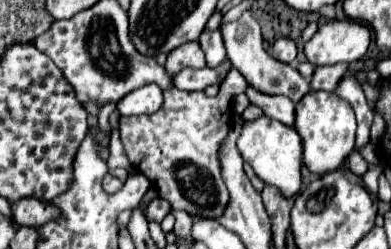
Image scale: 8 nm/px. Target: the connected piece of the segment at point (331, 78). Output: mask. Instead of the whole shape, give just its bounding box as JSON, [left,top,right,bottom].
[311,64,347,90]

